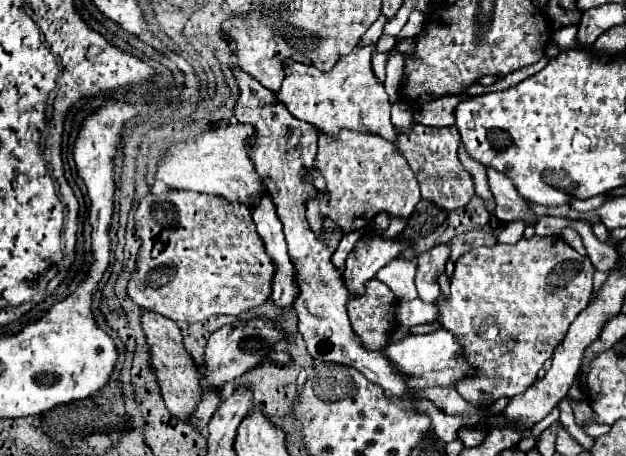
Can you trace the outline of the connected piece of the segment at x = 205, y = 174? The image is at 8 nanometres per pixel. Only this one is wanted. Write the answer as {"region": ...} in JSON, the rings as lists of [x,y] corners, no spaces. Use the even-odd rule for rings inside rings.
{"region":[[[231,122],[225,128],[201,134],[193,142],[177,144],[169,148],[169,152],[159,162],[157,178],[163,180],[169,188],[219,194],[225,196],[227,202],[245,204],[249,210],[253,210],[253,204],[267,194],[267,176],[259,176],[251,160],[249,148],[245,144],[251,136],[255,136],[255,128],[251,128],[251,124]]]}

